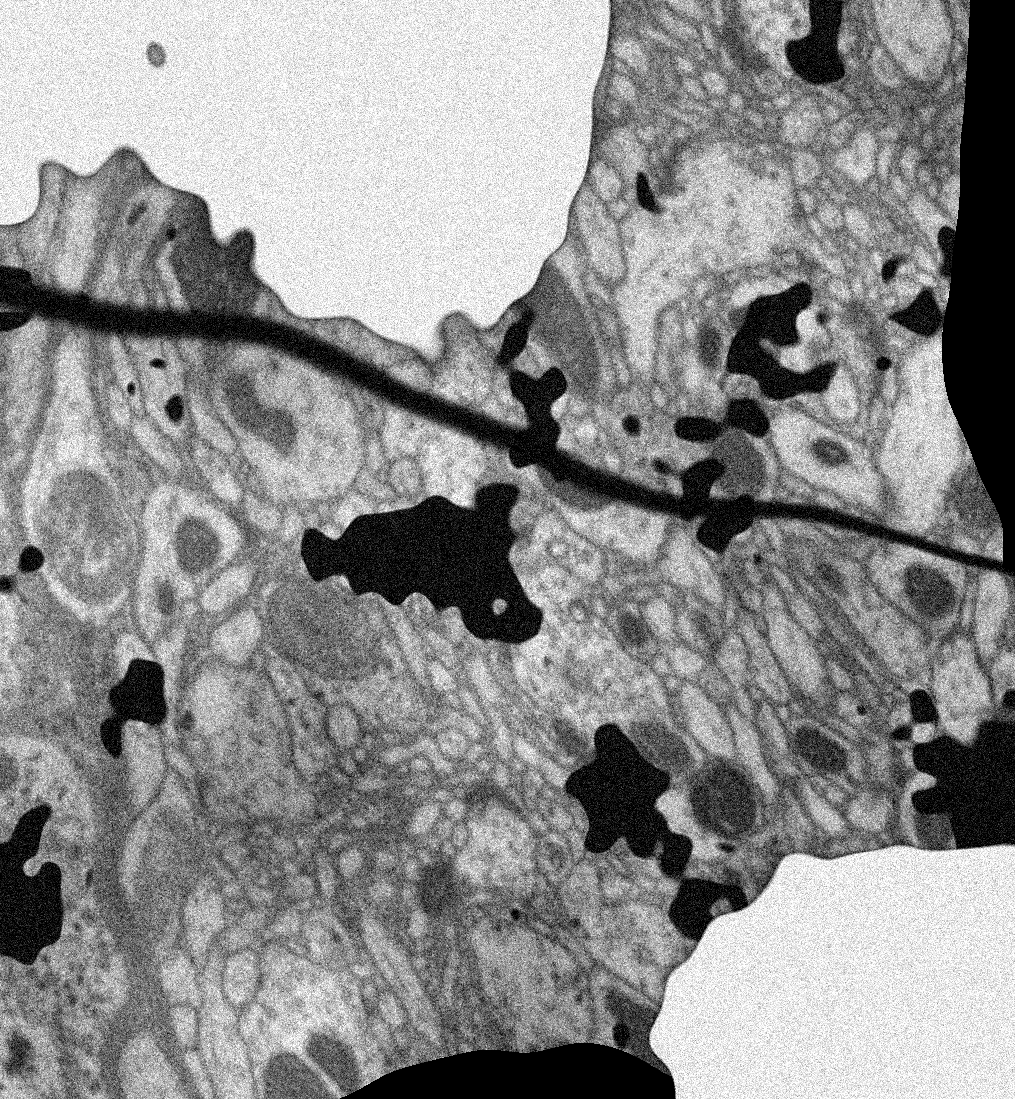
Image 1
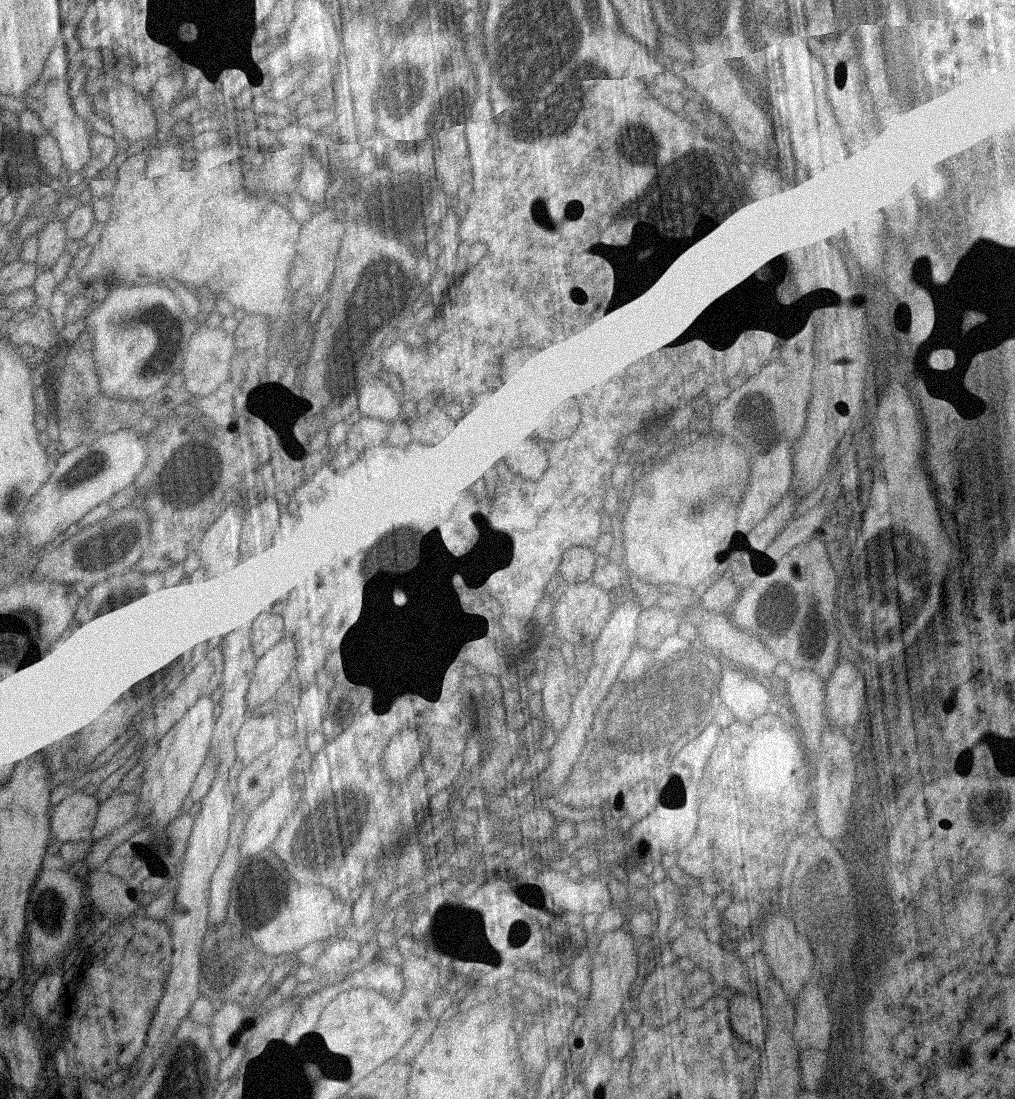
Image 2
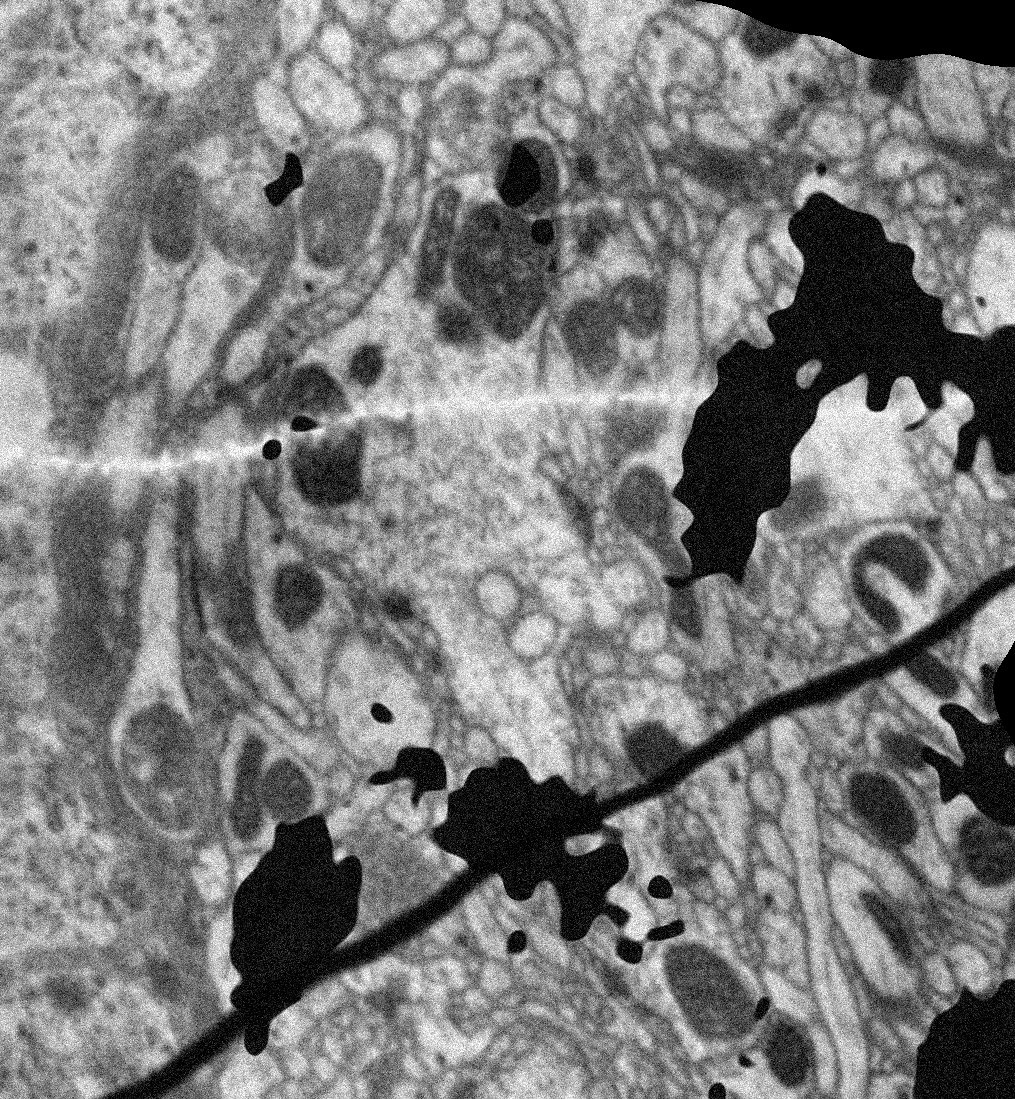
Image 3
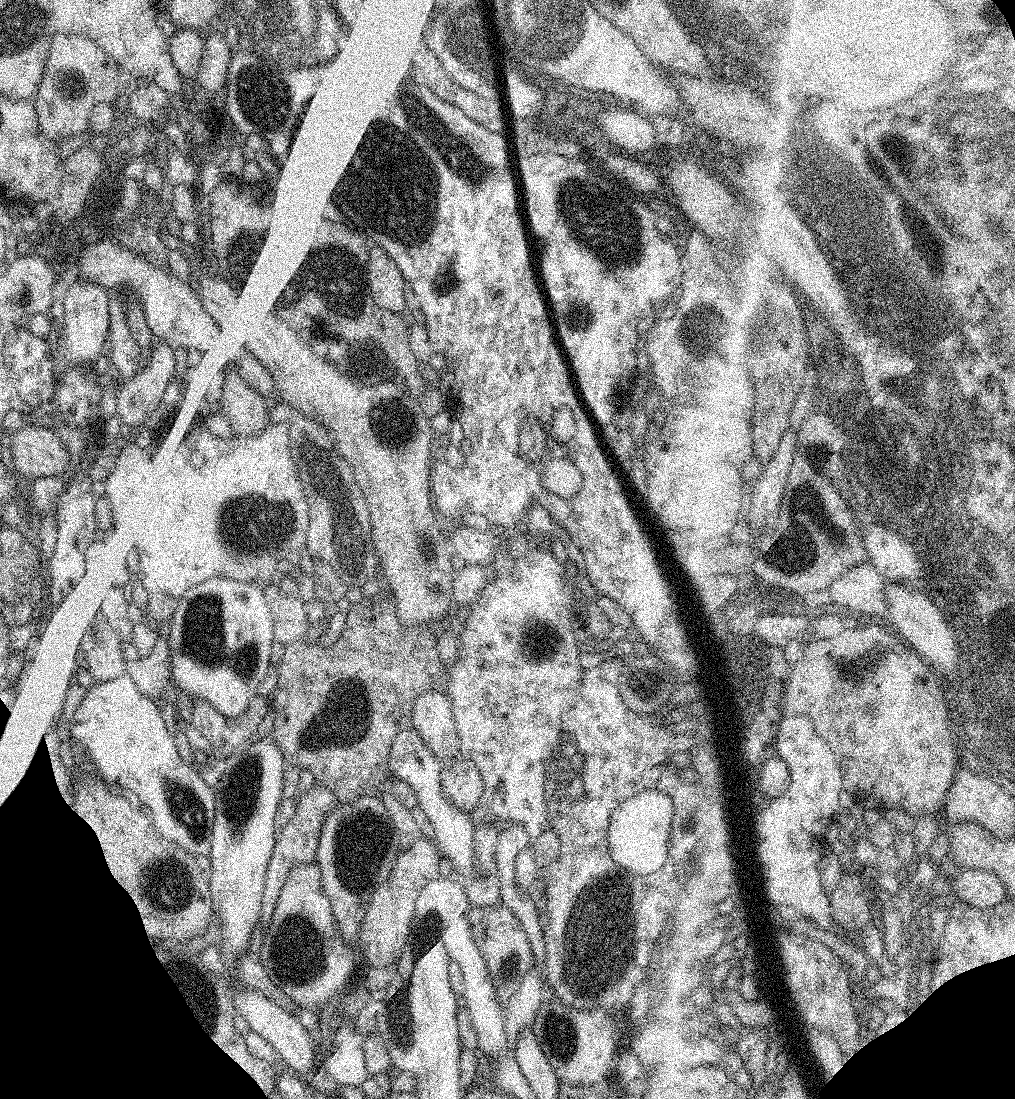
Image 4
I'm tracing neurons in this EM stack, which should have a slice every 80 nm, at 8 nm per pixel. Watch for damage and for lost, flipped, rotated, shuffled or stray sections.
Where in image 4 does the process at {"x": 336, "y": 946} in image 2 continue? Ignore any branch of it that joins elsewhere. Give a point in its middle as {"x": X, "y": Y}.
{"x": 649, "y": 1045}

